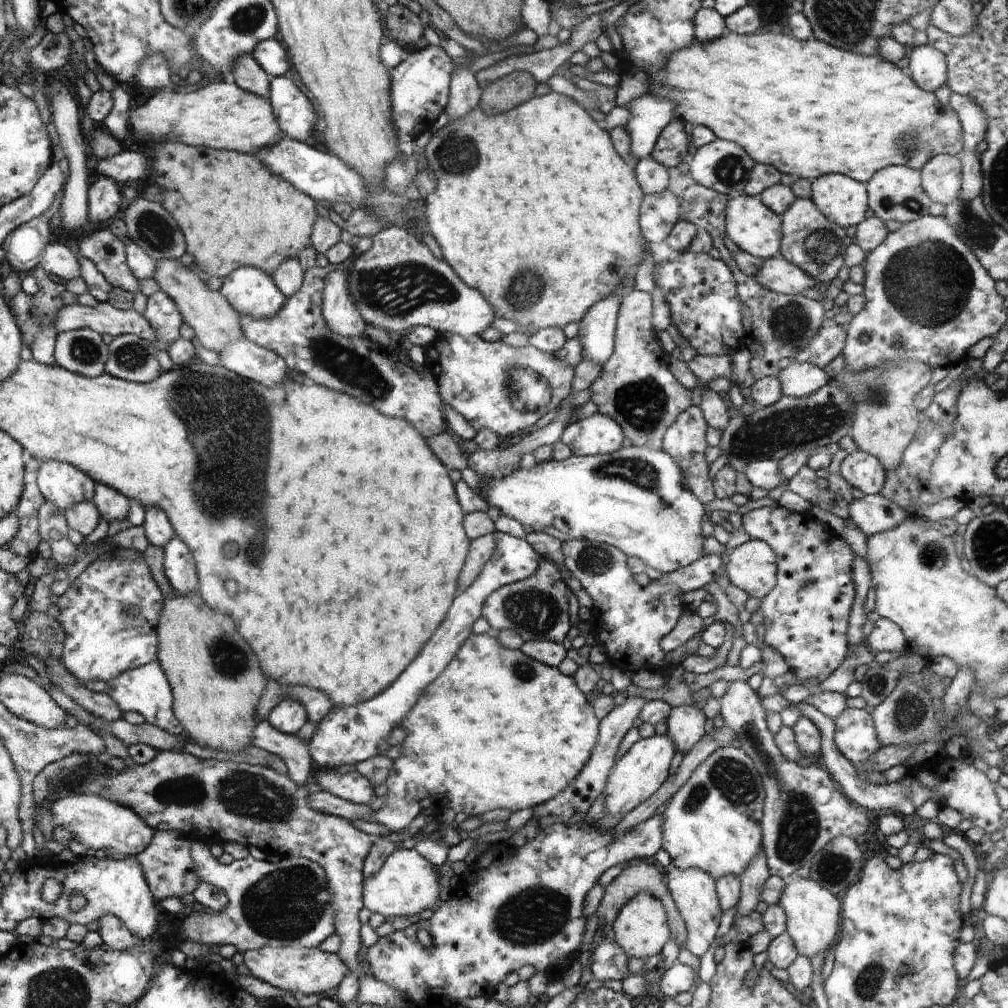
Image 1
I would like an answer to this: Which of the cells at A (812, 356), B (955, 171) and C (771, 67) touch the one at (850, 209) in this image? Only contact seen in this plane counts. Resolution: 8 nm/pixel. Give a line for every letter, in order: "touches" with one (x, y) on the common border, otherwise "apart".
A: apart
B: apart
C: touches (841, 174)

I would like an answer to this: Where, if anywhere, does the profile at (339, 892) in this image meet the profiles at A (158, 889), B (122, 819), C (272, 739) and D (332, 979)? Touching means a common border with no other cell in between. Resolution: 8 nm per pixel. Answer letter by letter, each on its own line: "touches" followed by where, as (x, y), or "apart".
A: touches (177, 833)
B: touches (136, 815)
C: touches (295, 782)
D: touches (341, 960)

